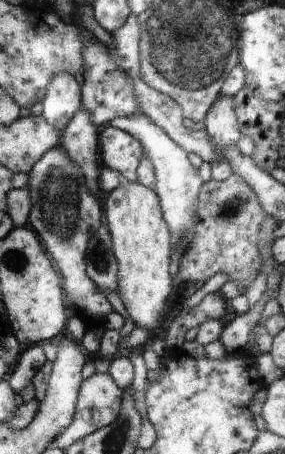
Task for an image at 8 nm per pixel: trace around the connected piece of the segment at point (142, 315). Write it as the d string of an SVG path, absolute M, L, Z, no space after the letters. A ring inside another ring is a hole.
M120 179L113 191L105 194L107 226L118 264L118 294L136 326L155 333L154 327L164 313L166 299L172 291L170 227L164 222L162 207L155 191L137 181Z

